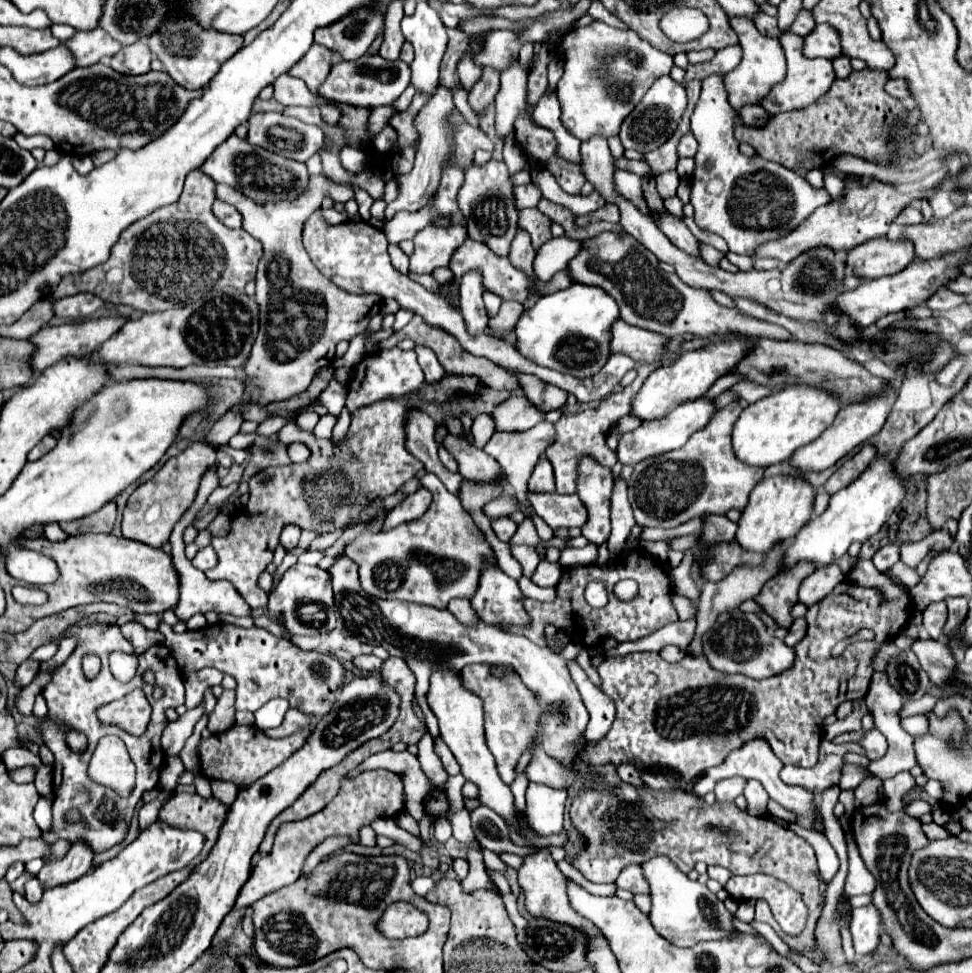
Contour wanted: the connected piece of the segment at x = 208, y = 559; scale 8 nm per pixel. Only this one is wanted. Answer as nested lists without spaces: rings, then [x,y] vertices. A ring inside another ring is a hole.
[[[211,546],[201,548],[201,550],[197,552],[197,556],[193,558],[193,566],[199,568],[199,570],[203,570],[203,572],[215,568],[215,566],[217,566],[217,552],[215,552]]]

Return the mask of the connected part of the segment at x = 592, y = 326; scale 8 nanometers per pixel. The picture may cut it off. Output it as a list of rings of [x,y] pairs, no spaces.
[[[577,282],[565,290],[541,296],[533,308],[521,314],[515,326],[515,348],[537,366],[587,378],[597,374],[611,356],[609,340],[611,322],[615,322],[615,318],[619,318],[619,306],[605,290]]]

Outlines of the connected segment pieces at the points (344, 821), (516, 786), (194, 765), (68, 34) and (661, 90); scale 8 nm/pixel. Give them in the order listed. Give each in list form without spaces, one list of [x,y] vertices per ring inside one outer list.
[[[379,768],[379,770],[367,770],[363,774],[359,774],[353,780],[343,778],[341,780],[341,790],[339,794],[317,814],[313,814],[311,818],[299,820],[299,822],[283,823],[275,836],[271,849],[271,854],[265,854],[259,864],[255,864],[249,880],[243,884],[233,910],[241,910],[251,906],[253,902],[257,902],[259,898],[295,882],[301,874],[303,862],[309,856],[309,852],[323,842],[329,836],[351,836],[353,842],[359,842],[359,828],[365,824],[371,824],[375,818],[389,818],[395,816],[397,812],[405,810],[405,796],[403,796],[403,782],[397,774]]]
[[[525,770],[521,774],[515,776],[513,784],[511,784],[511,790],[513,790],[513,796],[515,796],[515,802],[517,806],[521,806],[521,810],[525,810],[525,790],[529,786],[529,778],[525,774]]]
[[[203,716],[203,718],[197,722],[193,734],[187,738],[187,742],[185,742],[183,750],[181,750],[181,760],[188,771],[200,771],[198,745],[201,740],[201,730],[205,730],[205,726],[207,726],[207,716]]]
[[[53,24],[51,26],[51,32],[55,32],[55,38],[61,42],[61,44],[65,44],[69,38],[73,38],[75,36],[75,28],[73,26],[67,26],[67,24]]]
[[[661,76],[655,80],[655,84],[649,88],[649,92],[643,96],[643,100],[635,106],[635,110],[623,120],[621,124],[621,144],[625,148],[633,148],[639,152],[651,152],[659,146],[663,146],[671,134],[677,130],[679,120],[687,108],[687,90],[681,82],[675,82],[671,76]]]

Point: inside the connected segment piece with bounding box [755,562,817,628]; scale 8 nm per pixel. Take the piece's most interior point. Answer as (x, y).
(778, 595)

